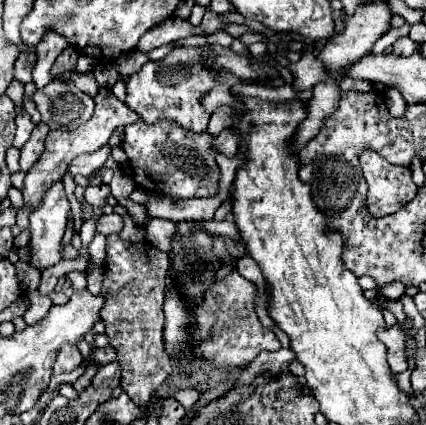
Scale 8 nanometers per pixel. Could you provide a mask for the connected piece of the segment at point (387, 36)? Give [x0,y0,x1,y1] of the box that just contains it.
[371,23,410,54]

